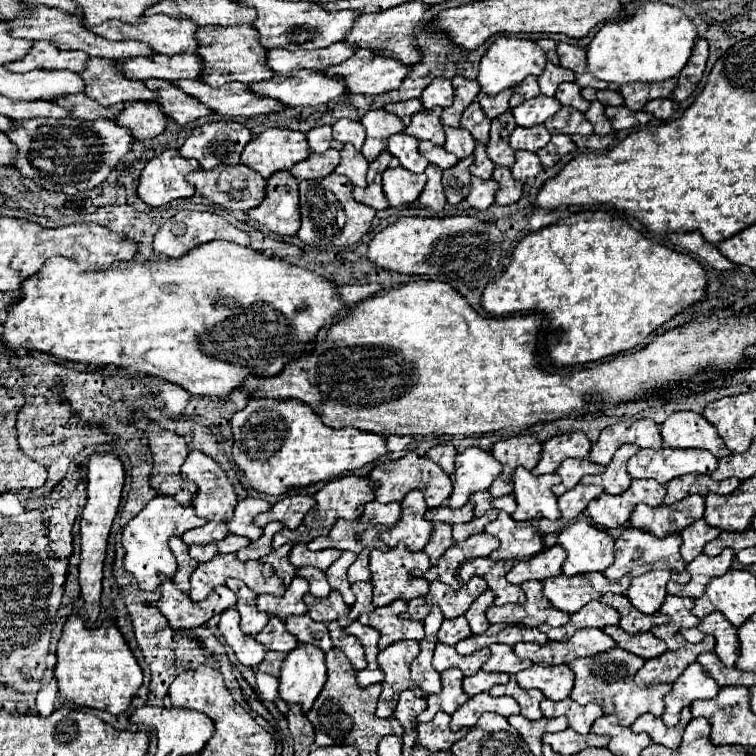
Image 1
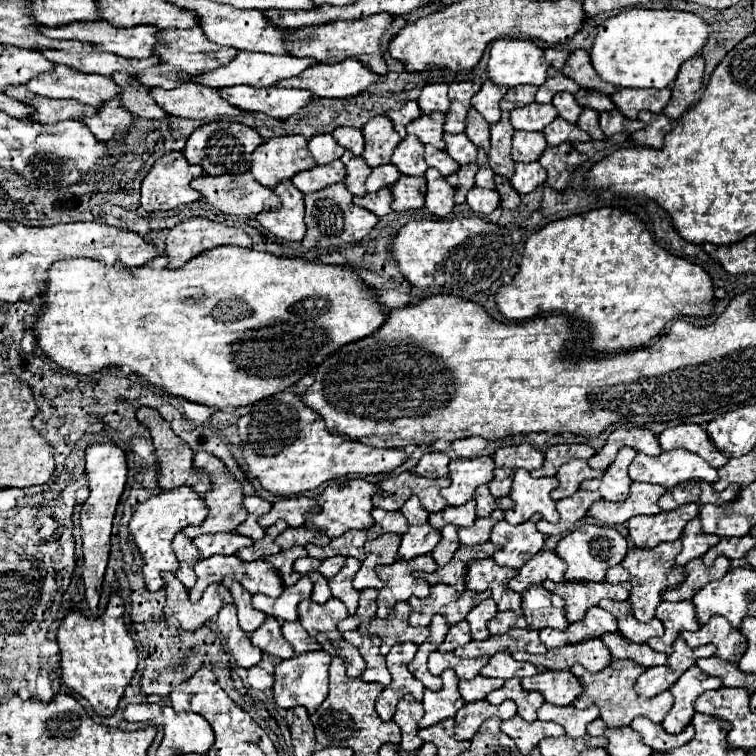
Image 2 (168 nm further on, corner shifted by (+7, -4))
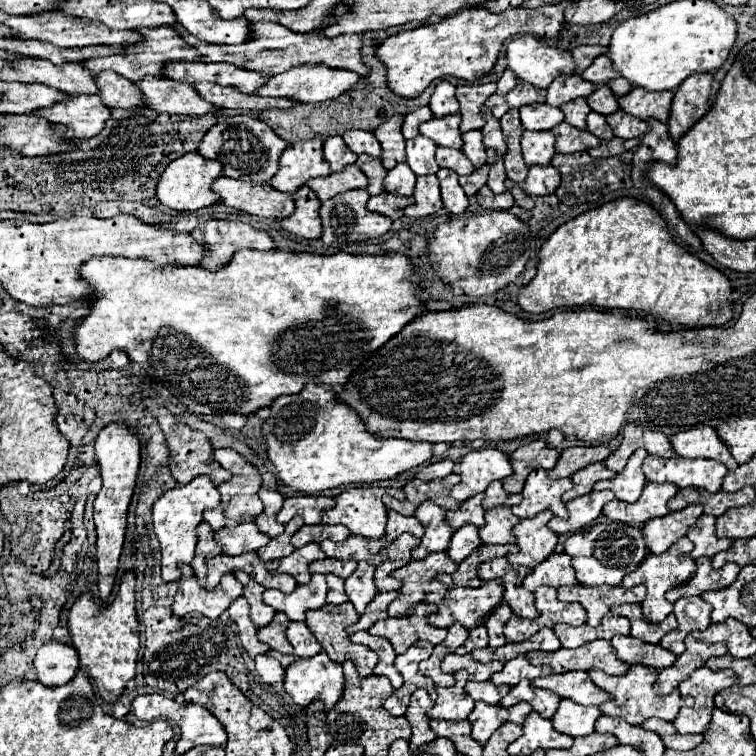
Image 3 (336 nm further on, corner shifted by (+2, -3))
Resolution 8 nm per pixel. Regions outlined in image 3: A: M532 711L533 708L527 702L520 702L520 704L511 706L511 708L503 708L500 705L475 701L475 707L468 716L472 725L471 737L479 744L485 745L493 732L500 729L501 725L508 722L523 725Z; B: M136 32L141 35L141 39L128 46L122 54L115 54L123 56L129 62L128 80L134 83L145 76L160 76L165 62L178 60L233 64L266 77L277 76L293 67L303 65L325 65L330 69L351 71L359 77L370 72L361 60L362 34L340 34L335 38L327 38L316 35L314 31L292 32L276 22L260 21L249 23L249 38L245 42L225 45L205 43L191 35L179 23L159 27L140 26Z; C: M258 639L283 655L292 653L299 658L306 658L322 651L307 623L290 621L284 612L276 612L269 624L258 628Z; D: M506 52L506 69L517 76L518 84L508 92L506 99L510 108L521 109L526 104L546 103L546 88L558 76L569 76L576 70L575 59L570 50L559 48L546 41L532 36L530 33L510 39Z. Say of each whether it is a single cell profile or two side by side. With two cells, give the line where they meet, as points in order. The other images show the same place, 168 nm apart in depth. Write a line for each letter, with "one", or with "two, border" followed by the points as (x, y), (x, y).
A: one
B: two, border (172, 25), (176, 32), (197, 50), (200, 60)
C: two, border (290, 621), (286, 625), (285, 634), (292, 647), (292, 653)
D: two, border (518, 81), (522, 80), (545, 89)

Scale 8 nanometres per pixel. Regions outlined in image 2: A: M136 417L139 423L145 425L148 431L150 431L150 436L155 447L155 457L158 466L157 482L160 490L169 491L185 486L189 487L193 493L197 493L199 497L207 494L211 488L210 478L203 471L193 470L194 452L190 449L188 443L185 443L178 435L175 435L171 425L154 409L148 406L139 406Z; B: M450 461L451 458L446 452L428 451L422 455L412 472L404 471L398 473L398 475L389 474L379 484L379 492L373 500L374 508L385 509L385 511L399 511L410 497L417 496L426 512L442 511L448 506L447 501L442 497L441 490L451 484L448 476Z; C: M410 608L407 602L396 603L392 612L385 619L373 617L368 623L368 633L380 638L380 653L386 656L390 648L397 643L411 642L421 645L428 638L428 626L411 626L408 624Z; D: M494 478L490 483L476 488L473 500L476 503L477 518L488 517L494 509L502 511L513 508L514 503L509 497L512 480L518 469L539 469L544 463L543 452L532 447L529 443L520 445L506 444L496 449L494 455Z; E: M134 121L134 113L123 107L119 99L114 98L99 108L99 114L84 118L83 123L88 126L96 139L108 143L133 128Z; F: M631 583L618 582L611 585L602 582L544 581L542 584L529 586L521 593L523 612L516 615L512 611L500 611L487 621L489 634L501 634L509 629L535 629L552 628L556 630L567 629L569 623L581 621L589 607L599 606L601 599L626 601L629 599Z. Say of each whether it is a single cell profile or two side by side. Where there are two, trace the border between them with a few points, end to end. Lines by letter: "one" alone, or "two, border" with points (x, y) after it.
A: one
B: two, border (412, 471), (428, 477), (447, 476)
C: one
D: two, border (487, 484), (488, 490), (494, 496), (508, 496)
E: one
F: two, border (541, 585), (561, 598), (564, 604), (564, 617), (569, 622)

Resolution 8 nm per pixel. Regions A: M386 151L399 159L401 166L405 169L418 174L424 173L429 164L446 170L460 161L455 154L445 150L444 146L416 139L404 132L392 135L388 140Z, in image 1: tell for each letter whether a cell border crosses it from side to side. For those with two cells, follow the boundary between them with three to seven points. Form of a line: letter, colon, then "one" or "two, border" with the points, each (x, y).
A: two, border (420, 140), (417, 146), (418, 151), (430, 163)

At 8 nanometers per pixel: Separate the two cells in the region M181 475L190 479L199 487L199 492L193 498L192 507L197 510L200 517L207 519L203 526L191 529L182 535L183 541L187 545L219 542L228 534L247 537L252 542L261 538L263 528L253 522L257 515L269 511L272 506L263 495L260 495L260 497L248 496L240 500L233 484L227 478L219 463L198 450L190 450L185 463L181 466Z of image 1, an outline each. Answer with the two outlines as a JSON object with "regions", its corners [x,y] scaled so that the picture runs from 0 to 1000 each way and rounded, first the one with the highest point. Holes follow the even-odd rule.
{"regions":[[[[251,595],[245,612],[239,616],[239,628],[251,634],[263,644],[263,651],[255,659],[254,671],[261,675],[265,684],[274,687],[269,696],[245,704],[241,708],[242,716],[251,722],[292,716],[299,708],[304,706],[302,693],[317,661],[296,620],[276,602],[262,595]]],[[[344,655],[344,657],[328,656],[319,659],[302,693],[304,706],[327,710],[333,717],[340,716],[348,708],[348,698],[335,690],[340,681],[356,676],[358,669],[348,655]]]]}

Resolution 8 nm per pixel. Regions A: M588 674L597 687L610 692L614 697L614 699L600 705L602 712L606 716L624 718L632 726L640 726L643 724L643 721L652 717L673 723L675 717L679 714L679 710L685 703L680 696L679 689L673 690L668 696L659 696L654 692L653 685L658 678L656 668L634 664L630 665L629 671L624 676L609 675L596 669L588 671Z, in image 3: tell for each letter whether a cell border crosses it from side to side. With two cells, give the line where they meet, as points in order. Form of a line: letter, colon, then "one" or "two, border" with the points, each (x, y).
A: one

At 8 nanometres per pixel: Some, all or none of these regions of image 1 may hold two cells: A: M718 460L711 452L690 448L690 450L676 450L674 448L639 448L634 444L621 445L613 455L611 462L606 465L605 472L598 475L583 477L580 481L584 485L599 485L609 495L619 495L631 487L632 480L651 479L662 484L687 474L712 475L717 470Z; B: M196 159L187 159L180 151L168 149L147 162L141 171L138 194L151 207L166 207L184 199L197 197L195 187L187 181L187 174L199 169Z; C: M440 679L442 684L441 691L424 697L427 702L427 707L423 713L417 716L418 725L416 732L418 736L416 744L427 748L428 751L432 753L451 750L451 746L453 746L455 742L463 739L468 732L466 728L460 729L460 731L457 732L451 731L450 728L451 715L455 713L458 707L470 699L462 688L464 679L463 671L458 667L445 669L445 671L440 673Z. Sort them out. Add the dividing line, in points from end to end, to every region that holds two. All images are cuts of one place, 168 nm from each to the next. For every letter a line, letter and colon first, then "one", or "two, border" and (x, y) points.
A: two, border (639, 448), (627, 462), (627, 472), (632, 479)
B: one
C: two, border (450, 715), (447, 712), (440, 711), (428, 721), (418, 722)

